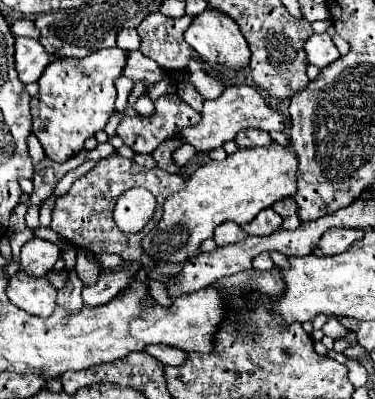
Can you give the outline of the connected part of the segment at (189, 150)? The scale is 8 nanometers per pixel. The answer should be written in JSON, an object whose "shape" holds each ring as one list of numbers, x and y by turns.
{"shape":[[183,143,183,145,173,153,173,159,175,159,177,165,183,167,183,165,185,165,187,161,191,161,195,155,197,155,197,149,195,149,193,145,189,145,189,143]]}

